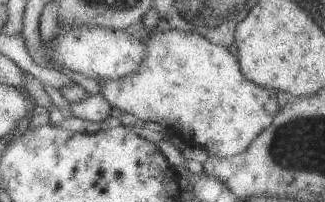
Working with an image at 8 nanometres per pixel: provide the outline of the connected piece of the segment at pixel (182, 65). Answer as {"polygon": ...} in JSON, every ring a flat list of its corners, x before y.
{"polygon":[[155,28,150,31,151,36,145,40,145,62,141,62,137,74,129,74,129,76,125,76,125,78,118,78,117,80,99,81,102,84,101,93,103,98,106,98,113,108,119,108,119,110,123,110,123,112,135,116,139,123,142,121,158,122,172,135,176,135,185,145,192,145,194,147,196,145,201,146,209,156,220,159,229,158,247,150,247,146,257,138,257,135,261,134,264,128,267,128,271,122,273,122,275,115,278,113,279,106,277,104,277,94,275,94,275,90,267,90,267,87,261,88,261,86,257,86,257,84,253,84,253,82,249,82,249,80,245,82,245,76,241,74,239,64,237,64,235,56,231,56,229,49,209,42,207,38,200,34,191,31,185,32,179,29,170,29,163,32,160,28]]}

